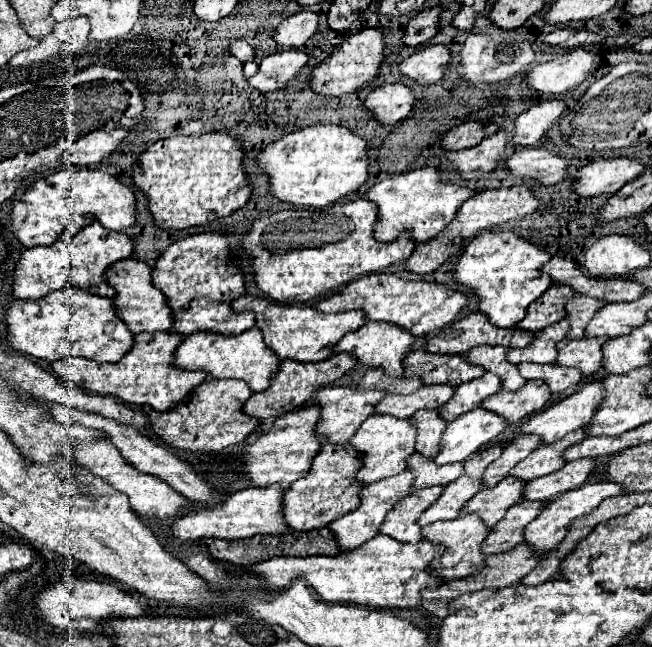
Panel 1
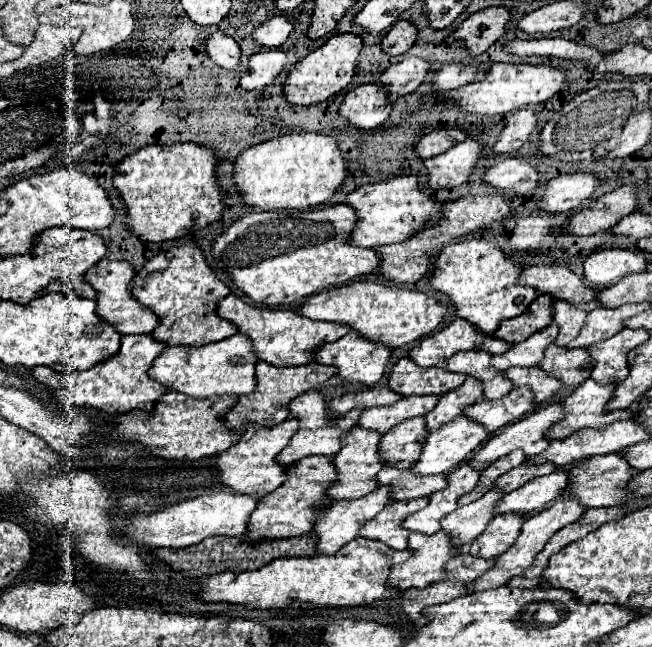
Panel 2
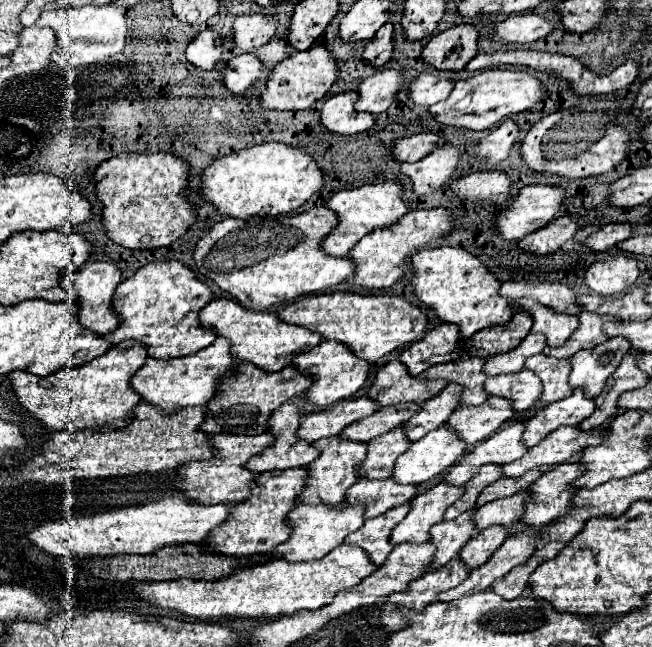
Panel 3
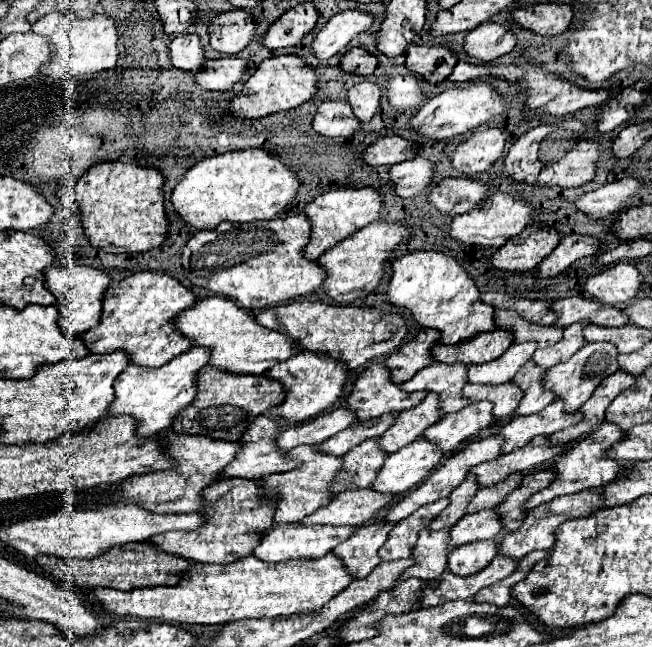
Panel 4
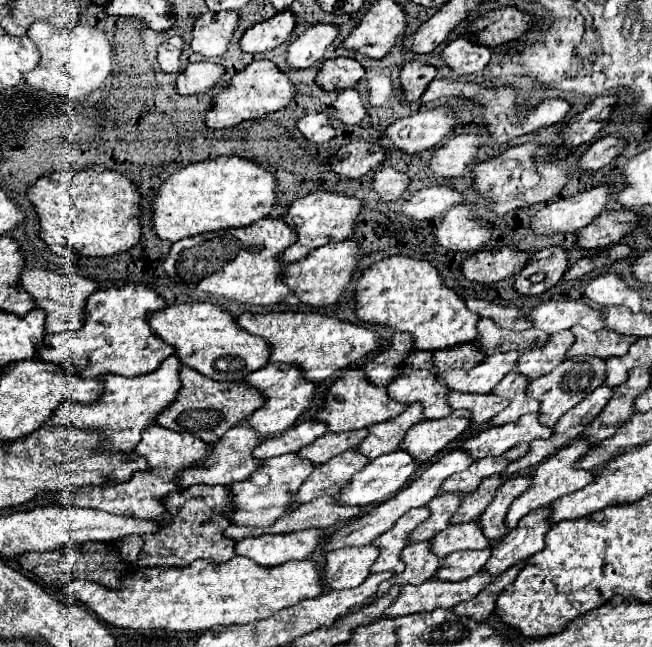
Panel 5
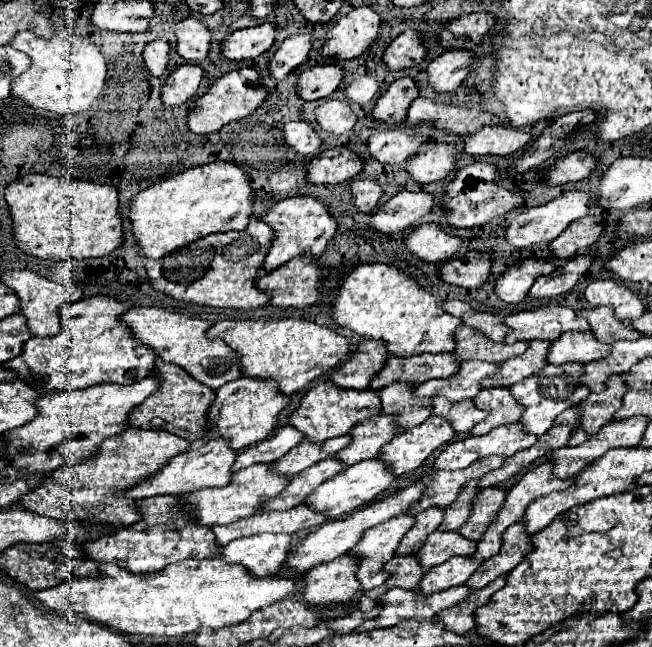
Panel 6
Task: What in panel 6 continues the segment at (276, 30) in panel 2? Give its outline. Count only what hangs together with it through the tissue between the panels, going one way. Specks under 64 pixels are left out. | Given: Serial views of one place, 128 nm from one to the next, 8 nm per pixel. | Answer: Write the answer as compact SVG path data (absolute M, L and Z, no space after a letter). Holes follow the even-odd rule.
M186 18L178 22L176 26L176 52L190 60L190 62L200 62L208 56L210 52L210 42L212 42L212 30L196 18Z

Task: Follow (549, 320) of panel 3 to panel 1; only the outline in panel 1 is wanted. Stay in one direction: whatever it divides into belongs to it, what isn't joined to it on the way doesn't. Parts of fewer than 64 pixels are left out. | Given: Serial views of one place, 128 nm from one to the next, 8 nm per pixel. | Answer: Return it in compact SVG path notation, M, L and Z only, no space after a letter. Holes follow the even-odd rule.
M576 296L570 304L568 304L568 316L566 320L570 322L570 332L568 338L582 338L586 336L586 324L592 320L594 312L598 312L602 306L606 306L604 300L598 298L590 298L590 296Z

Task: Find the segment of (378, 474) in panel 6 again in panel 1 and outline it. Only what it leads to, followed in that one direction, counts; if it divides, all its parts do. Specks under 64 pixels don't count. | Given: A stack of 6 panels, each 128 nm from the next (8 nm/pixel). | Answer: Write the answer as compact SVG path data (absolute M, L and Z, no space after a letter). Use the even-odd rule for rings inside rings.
M474 408L464 416L458 416L448 424L444 440L440 442L440 452L434 458L436 464L464 462L468 456L476 454L492 440L498 438L508 428L508 422L496 412L484 408Z

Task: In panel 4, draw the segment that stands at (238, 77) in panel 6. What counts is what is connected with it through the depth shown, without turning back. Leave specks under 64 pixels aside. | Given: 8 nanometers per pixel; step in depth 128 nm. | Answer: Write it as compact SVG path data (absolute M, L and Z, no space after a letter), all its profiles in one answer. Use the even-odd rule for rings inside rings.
M296 54L272 56L264 60L258 66L258 70L250 76L242 94L238 94L232 100L230 112L238 118L262 118L274 112L292 110L296 106L302 106L304 102L312 100L316 92L318 92L318 74L314 66L306 64L306 58L296 56Z

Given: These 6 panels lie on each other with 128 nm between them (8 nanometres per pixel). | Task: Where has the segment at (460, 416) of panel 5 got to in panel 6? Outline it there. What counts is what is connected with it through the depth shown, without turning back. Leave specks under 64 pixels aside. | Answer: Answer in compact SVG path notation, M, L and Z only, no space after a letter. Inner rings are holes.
M430 416L424 424L404 430L396 440L386 444L380 460L390 462L396 476L416 470L434 450L444 446L456 436L452 424L442 416Z

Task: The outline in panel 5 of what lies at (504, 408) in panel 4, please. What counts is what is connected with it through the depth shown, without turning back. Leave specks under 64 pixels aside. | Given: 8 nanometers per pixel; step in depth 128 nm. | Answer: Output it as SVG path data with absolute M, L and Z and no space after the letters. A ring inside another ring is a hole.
M450 392L448 394L448 404L458 410L466 408L472 412L472 422L474 424L484 424L490 422L498 412L502 412L510 402L502 400L500 396L488 392L488 394L470 394L470 392Z

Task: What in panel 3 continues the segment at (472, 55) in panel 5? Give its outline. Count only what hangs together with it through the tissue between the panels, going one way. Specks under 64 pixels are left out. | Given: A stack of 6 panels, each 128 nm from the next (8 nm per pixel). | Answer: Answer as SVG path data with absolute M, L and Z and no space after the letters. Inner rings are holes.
M534 12L516 14L500 22L494 30L496 40L526 44L546 38L560 24L560 16L540 16Z

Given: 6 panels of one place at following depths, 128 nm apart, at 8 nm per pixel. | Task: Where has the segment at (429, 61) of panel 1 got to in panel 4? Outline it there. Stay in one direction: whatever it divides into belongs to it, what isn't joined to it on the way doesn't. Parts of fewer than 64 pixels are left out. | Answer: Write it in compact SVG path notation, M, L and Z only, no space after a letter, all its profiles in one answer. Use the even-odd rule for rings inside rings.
M358 82L348 90L348 102L360 122L370 122L380 108L380 84Z

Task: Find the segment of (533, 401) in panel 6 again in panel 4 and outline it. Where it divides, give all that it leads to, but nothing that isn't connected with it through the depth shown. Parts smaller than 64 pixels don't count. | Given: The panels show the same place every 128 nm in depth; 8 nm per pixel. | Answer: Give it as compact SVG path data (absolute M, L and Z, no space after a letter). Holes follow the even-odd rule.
M588 342L584 348L580 348L568 362L556 364L552 370L546 370L544 376L544 388L556 392L558 398L568 404L568 408L580 408L596 390L596 386L618 370L618 350L612 342Z

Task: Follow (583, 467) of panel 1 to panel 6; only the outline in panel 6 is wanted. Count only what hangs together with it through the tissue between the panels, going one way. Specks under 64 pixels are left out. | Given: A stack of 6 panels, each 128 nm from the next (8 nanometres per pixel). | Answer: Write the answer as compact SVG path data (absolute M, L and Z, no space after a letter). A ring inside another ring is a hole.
M432 532L416 556L420 556L424 570L430 570L450 556L472 556L474 552L476 542L460 536L460 532Z

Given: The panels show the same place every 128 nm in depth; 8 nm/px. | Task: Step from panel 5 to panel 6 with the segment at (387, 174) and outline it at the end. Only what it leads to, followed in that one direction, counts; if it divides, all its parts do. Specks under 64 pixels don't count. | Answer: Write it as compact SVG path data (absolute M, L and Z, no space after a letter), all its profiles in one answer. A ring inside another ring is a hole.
M372 178L352 180L350 188L352 188L352 196L354 196L354 206L360 212L376 210L376 206L380 204L380 200L384 196L384 188Z

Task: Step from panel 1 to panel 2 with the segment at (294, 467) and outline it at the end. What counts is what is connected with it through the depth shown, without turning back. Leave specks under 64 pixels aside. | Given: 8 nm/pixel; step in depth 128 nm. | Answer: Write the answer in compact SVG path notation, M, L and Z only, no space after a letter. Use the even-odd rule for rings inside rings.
M288 418L272 428L250 424L242 434L242 438L238 440L238 444L216 456L216 466L220 470L222 484L250 496L266 496L268 492L274 492L280 484L284 484L288 476L288 466L280 464L276 458L288 446L290 438L296 432L298 432L298 418Z

